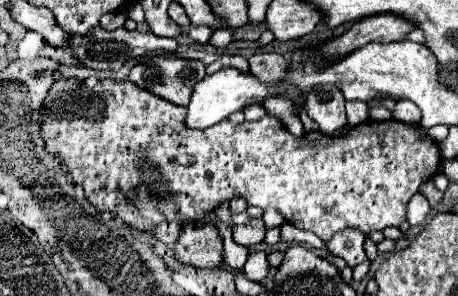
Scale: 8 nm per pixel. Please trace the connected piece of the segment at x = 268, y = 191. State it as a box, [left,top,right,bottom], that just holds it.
[40,80,442,244]

